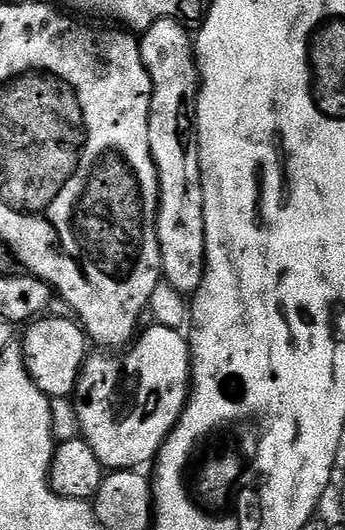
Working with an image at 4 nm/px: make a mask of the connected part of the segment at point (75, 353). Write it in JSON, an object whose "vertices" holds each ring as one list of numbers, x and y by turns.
{"vertices":[[40,317,26,328,21,338,23,348,23,364,27,367,29,377,45,393,48,399,66,399,74,396,75,386,79,384,79,375,83,372,83,364,89,358,87,351,88,332,74,318,47,319]]}

